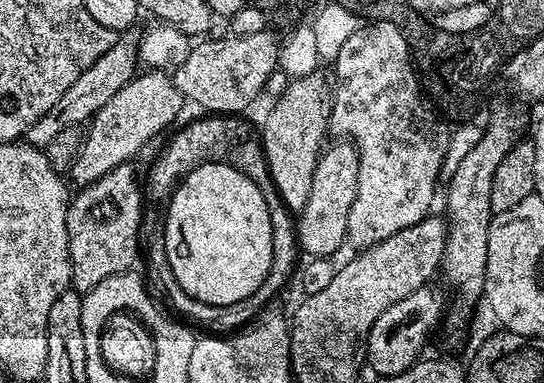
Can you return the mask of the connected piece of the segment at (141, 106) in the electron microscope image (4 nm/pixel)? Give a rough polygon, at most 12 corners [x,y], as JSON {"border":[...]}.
{"border":[[164,70],[138,74],[83,131],[67,175],[94,183],[181,111]]}

